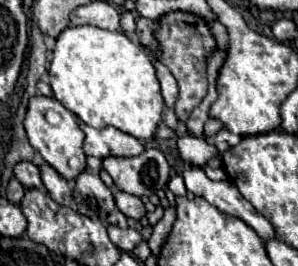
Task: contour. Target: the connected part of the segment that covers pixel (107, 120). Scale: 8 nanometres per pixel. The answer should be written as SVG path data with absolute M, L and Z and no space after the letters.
M94 25L66 27L56 39L48 75L50 75L50 87L54 91L54 97L90 127L112 125L112 127L144 141L154 135L158 121L162 119L162 113L166 107L150 55L138 43L134 43L120 31L106 31L106 29L100 29Z

